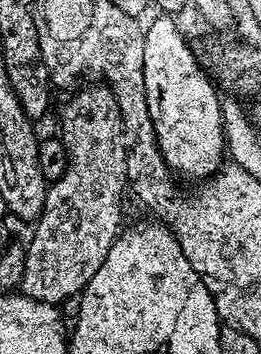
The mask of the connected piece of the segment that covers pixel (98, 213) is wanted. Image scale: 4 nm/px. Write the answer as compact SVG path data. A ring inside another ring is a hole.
M106 85L98 86L77 92L63 107L63 120L59 123L57 135L67 150L67 168L57 182L48 186L45 205L34 224L31 243L26 244L25 277L21 277L18 290L30 299L56 305L63 305L66 299L74 300L87 288L89 281L93 281L93 273L97 273L105 257L109 257L109 249L124 226L123 190L126 192L129 184L123 122L115 94Z

